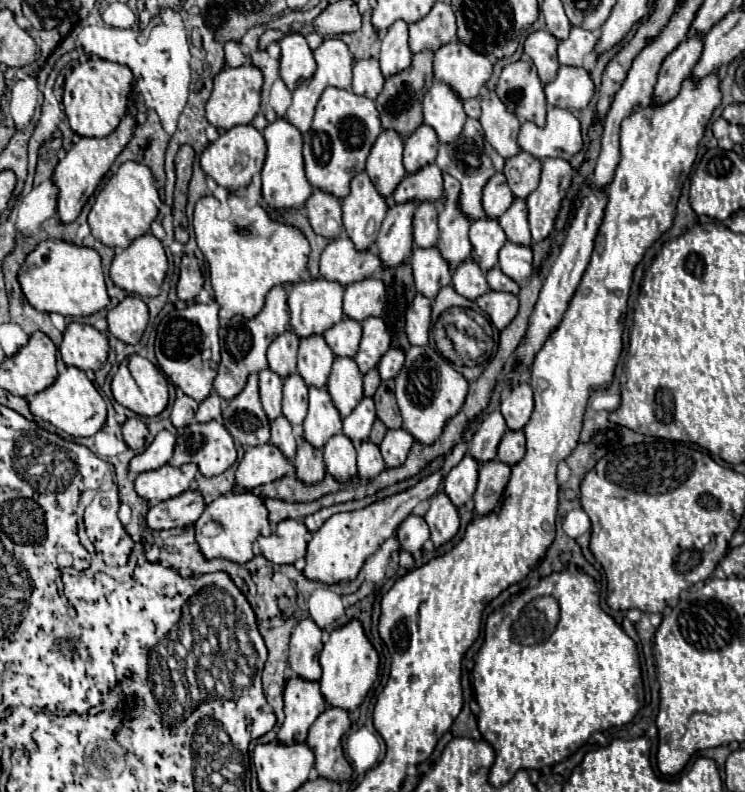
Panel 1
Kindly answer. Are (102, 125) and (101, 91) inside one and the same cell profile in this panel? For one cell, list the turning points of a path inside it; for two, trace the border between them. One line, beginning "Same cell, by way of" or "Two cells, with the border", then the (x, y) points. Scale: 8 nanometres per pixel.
Same cell, by way of (108, 109)

